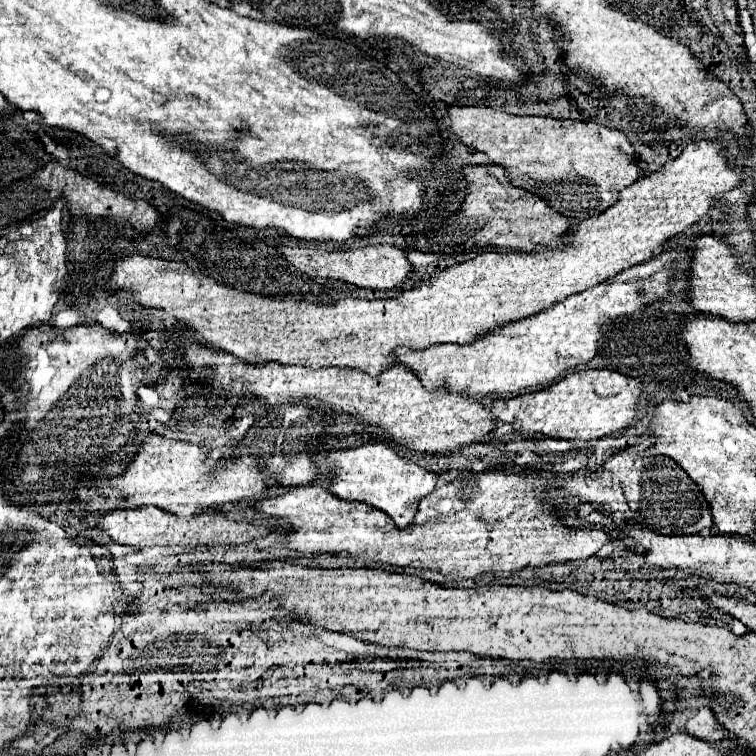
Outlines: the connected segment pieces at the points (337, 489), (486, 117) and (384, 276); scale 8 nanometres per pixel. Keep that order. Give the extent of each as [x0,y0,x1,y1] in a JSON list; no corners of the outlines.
[[324,443,436,529],[448,105,644,219],[284,233,412,289]]

